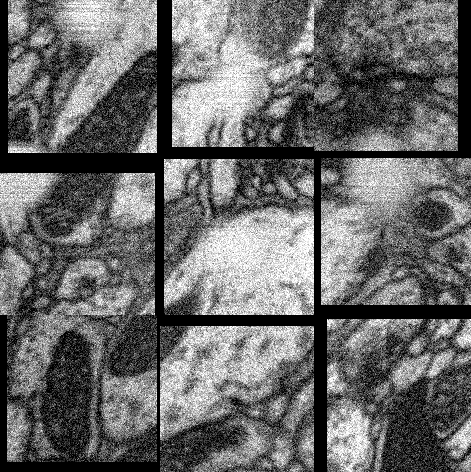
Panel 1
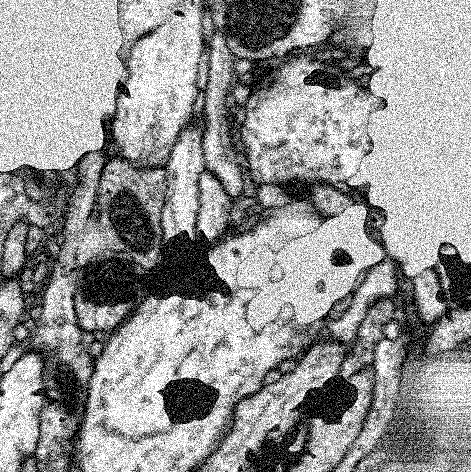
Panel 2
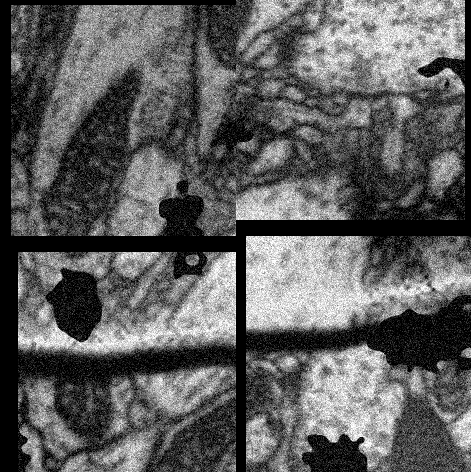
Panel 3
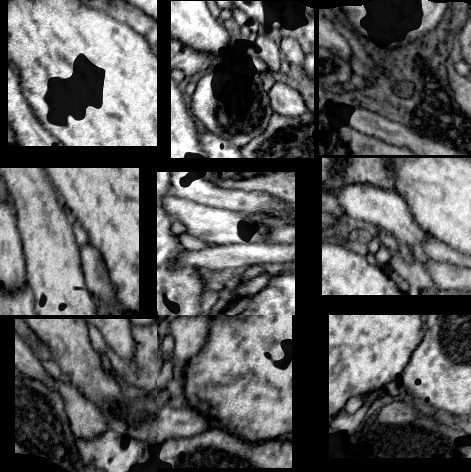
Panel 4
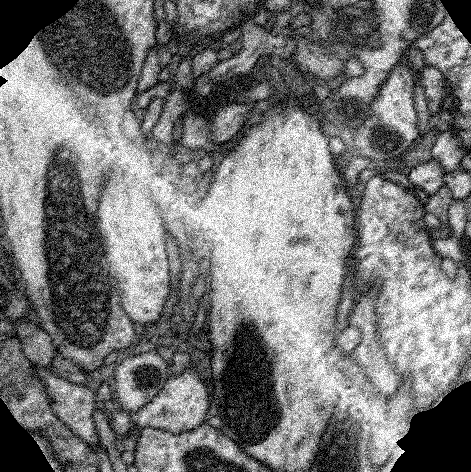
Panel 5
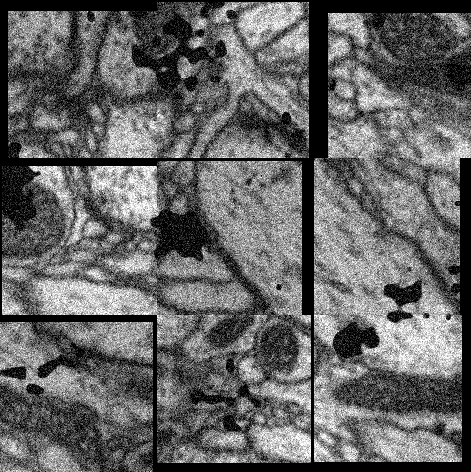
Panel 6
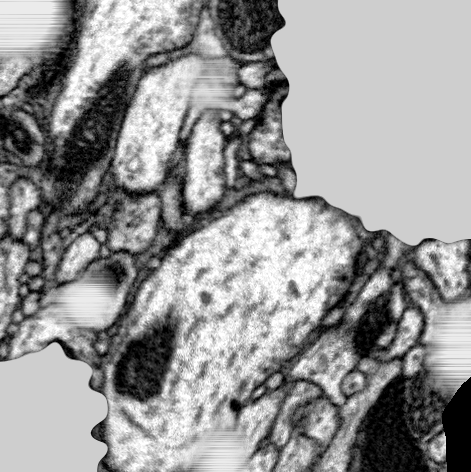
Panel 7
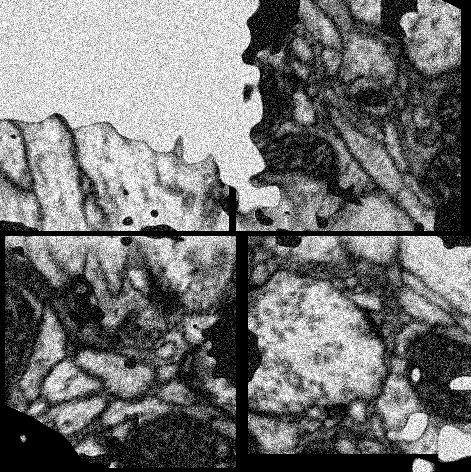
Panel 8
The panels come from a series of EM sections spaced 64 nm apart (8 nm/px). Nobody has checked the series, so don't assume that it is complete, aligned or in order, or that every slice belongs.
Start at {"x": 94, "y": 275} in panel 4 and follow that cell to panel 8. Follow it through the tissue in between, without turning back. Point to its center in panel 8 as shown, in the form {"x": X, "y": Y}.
{"x": 93, "y": 215}

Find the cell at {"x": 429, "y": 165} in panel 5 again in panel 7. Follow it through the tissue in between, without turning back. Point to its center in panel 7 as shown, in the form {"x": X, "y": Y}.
{"x": 410, "y": 330}

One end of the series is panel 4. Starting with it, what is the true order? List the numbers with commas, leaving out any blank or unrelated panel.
4, 8, 2, 6, 7, 1, 5, 3

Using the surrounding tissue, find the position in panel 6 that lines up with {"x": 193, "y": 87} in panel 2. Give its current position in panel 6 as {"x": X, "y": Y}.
{"x": 94, "y": 285}

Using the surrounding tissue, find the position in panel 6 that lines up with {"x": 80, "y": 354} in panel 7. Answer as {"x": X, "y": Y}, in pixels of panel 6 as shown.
{"x": 341, "y": 375}

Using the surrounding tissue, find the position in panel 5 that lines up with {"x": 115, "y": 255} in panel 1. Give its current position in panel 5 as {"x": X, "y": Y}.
{"x": 153, "y": 338}

